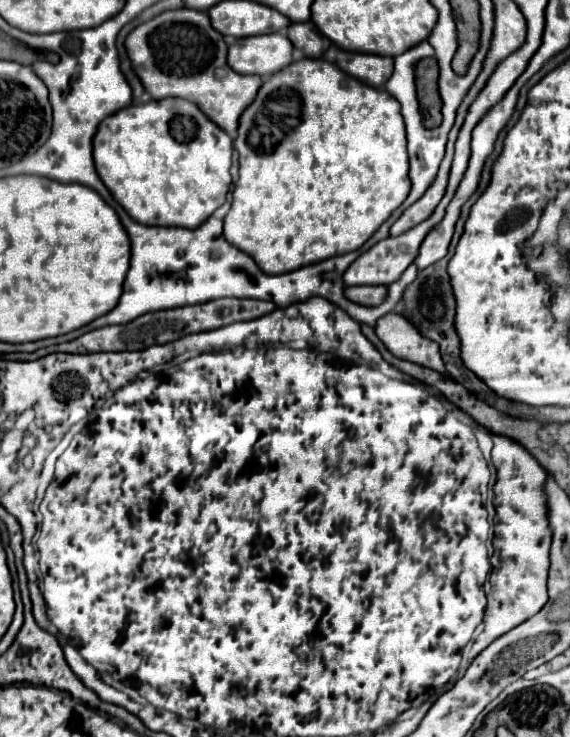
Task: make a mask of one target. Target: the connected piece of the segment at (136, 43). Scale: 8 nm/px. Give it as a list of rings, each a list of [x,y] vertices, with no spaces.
[[[188,8],[166,10],[152,20],[136,26],[136,30],[132,30],[132,34],[128,34],[126,38],[126,50],[128,58],[132,58],[132,68],[136,70],[140,82],[144,82],[144,90],[152,96],[152,100],[162,100],[170,96],[184,98],[196,104],[216,126],[220,126],[228,134],[234,134],[238,130],[240,114],[256,98],[256,92],[262,84],[262,78],[236,74],[226,64],[226,42],[222,40],[222,34],[210,26],[210,18],[206,12]]]

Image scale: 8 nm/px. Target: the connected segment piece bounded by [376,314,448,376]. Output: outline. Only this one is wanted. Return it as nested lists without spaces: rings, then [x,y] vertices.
[[[382,316],[376,324],[376,336],[384,342],[384,346],[388,346],[388,350],[392,350],[392,354],[396,354],[396,358],[416,362],[418,366],[428,366],[430,370],[448,376],[436,342],[424,338],[404,316]]]

